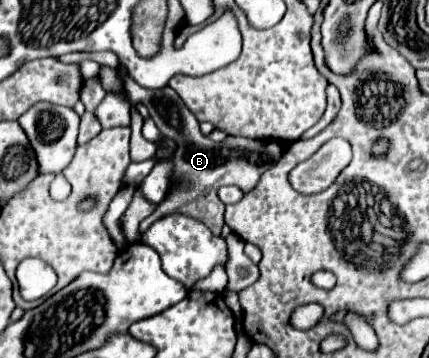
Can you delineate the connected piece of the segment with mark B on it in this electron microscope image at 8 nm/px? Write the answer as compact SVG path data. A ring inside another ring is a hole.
M122 70L122 80L126 82L126 90L130 92L132 104L138 104L138 102L144 104L148 108L154 124L158 126L158 130L166 138L172 138L176 142L174 174L178 178L182 178L182 180L186 178L190 182L190 186L184 186L182 190L170 192L166 196L166 200L158 204L154 214L150 214L140 224L140 232L146 232L146 228L150 228L156 220L178 212L178 214L200 220L202 224L206 224L212 230L212 234L220 236L222 226L224 226L224 204L216 196L216 190L220 186L238 186L244 194L250 192L258 184L260 176L268 168L272 168L272 164L276 164L276 160L280 160L286 144L282 144L280 140L252 140L252 138L244 138L244 136L226 136L224 142L216 144L200 132L196 116L192 116L192 112L188 112L186 104L180 100L180 96L176 96L176 92L172 92L170 86L164 86L158 90L142 88L124 70Z

